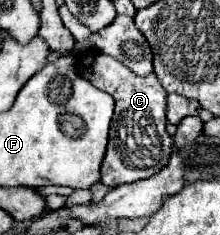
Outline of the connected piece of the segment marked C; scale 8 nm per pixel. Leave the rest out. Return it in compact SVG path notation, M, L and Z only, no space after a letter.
M86 52L78 56L76 66L82 78L86 78L98 90L108 92L116 102L114 118L110 124L108 148L100 168L102 184L116 188L120 184L150 178L158 170L162 170L162 166L166 166L172 154L172 138L166 132L166 94L168 92L162 88L156 74L150 74L144 78L134 76L122 62L102 52Z

